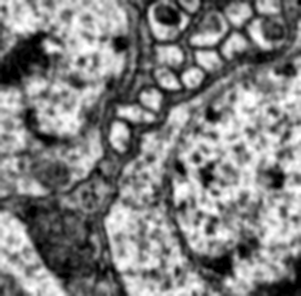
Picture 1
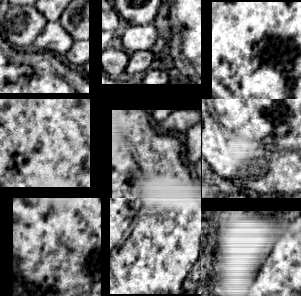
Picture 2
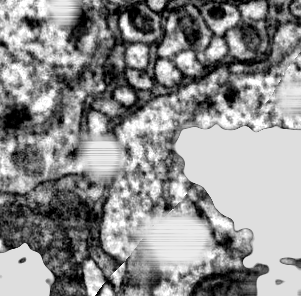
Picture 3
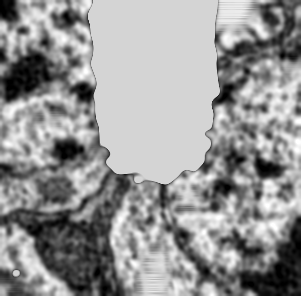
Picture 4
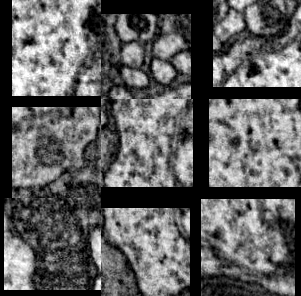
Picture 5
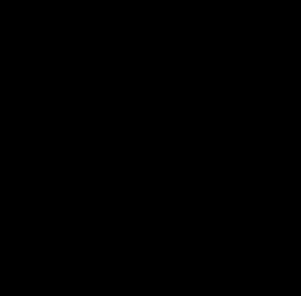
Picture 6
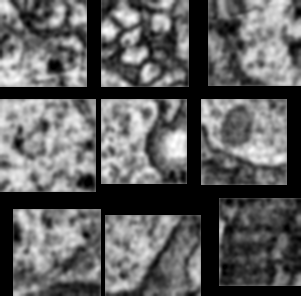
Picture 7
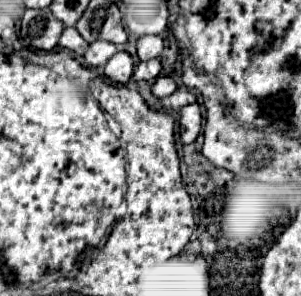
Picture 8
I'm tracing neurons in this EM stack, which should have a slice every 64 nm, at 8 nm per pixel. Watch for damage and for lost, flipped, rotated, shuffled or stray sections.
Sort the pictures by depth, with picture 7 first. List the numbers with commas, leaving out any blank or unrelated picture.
7, 5, 3, 8, 2, 1, 4

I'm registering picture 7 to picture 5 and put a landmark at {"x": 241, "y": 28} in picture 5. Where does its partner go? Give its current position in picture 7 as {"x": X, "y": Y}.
{"x": 68, "y": 23}

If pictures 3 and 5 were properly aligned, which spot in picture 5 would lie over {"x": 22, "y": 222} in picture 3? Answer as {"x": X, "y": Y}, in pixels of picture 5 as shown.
{"x": 36, "y": 205}

